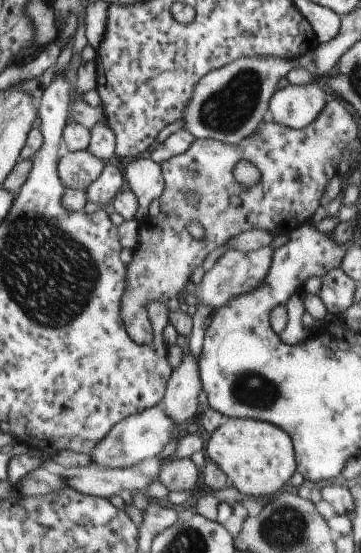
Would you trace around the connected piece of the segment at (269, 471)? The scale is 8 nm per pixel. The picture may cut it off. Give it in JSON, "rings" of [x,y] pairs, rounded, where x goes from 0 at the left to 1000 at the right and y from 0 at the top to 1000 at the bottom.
{"rings":[[[634,756],[618,769],[607,769],[573,794],[568,805],[571,830],[596,837],[596,843],[634,866],[645,881],[695,901],[737,901],[784,881],[820,848],[812,808],[795,783],[773,772],[693,756]]]}

